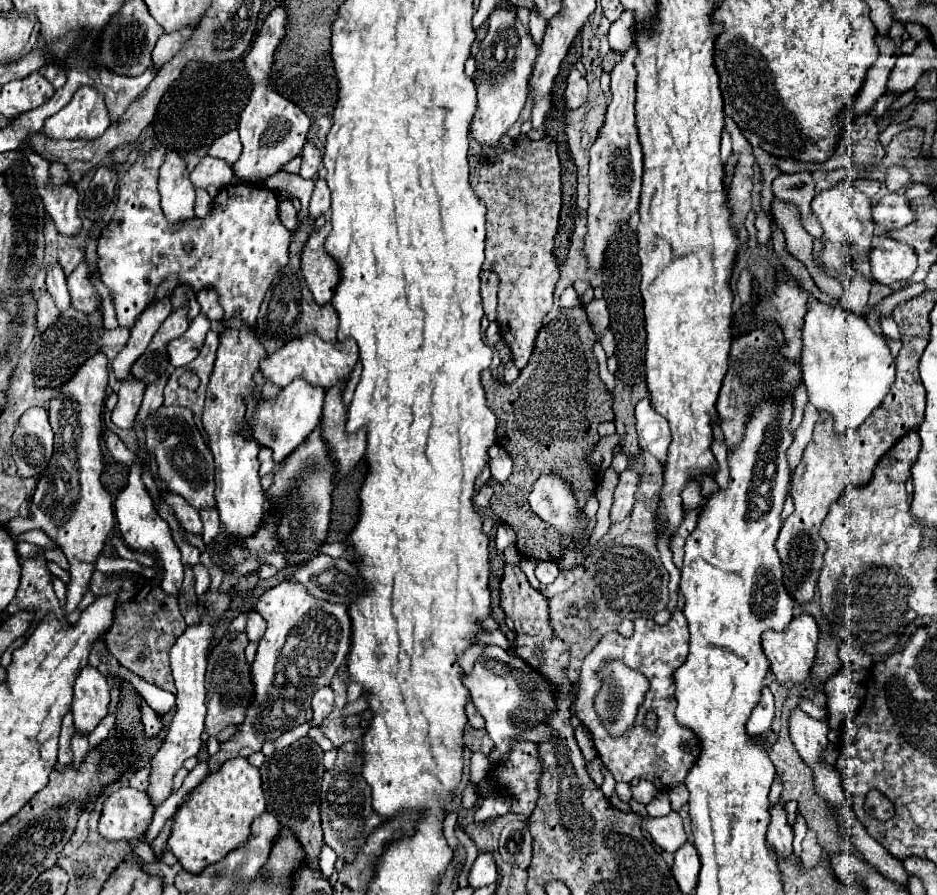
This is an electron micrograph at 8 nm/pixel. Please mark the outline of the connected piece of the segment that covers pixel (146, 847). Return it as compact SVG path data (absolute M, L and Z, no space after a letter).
M138 839L129 840L128 843L131 849L144 863L157 861L149 844L140 842Z

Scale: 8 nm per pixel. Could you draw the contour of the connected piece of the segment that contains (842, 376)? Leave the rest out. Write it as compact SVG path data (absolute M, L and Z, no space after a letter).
M817 300L805 314L801 370L809 402L819 412L831 414L835 430L843 434L861 426L865 418L883 402L885 394L893 386L895 360L885 340L871 330L865 318L845 310L839 304L827 306Z

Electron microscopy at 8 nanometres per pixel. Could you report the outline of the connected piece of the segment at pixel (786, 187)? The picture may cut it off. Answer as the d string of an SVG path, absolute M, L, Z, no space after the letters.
M797 172L797 174L781 174L773 180L773 194L779 200L793 202L803 216L803 226L813 238L821 238L823 230L817 222L817 216L811 210L811 200L815 196L815 184L811 172Z

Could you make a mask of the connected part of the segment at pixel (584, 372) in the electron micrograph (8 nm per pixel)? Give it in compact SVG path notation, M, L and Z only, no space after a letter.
M581 304L559 308L557 318L539 330L535 350L513 384L493 386L487 370L481 374L485 392L487 386L491 386L489 408L497 414L497 444L501 444L513 458L513 472L507 482L493 484L489 508L499 520L515 530L515 546L521 556L557 560L563 548L559 534L551 526L545 526L527 504L533 482L539 476L561 474L561 478L573 484L581 506L597 488L599 474L589 464L583 464L583 460L599 442L597 426L605 420L613 422L613 398L599 378L599 364L593 354L595 340L597 336L591 330Z

